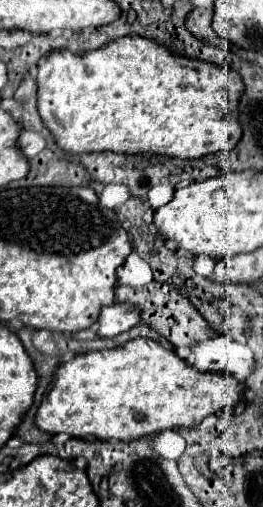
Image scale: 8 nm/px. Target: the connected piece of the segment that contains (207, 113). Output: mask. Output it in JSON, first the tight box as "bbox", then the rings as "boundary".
{"bbox":[37,36,243,160],"boundary":[[[123,36],[83,54],[67,50],[51,52],[37,64],[37,108],[41,120],[53,132],[57,146],[69,154],[109,150],[191,160],[231,150],[241,140],[241,124],[237,118],[241,90],[243,82],[233,70],[173,56],[167,48],[141,36]]]}

